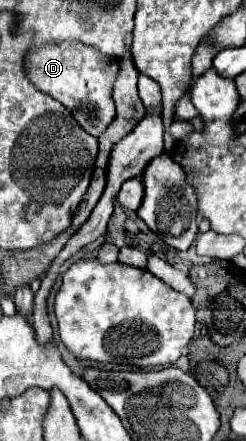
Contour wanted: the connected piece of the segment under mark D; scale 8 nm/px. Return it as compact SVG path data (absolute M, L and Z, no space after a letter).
M66 40L58 44L40 44L40 48L32 48L28 52L28 68L26 76L28 80L42 92L50 94L58 102L62 102L76 122L92 136L100 136L108 124L114 120L114 100L112 100L112 88L120 72L120 60L102 56L96 48L90 48L88 44Z

